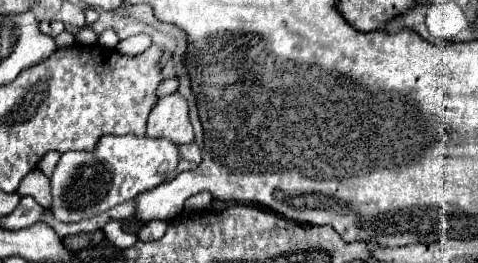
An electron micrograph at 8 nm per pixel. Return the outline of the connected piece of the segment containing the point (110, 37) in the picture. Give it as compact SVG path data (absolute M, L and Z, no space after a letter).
M106 29L106 31L102 31L102 35L98 37L98 43L102 45L102 47L116 47L118 43L120 43L120 39L118 39L118 35L116 35L116 31L112 31L112 29Z

